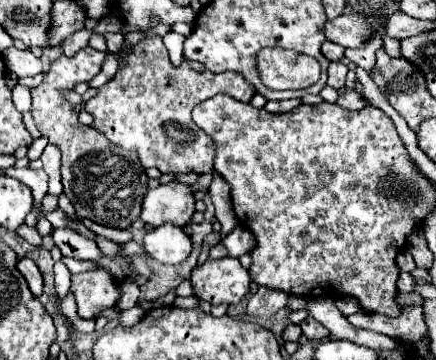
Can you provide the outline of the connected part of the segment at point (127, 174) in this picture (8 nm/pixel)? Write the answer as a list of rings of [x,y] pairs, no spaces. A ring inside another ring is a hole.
[[[85,47],[73,57],[57,57],[45,73],[41,85],[31,89],[31,113],[41,135],[61,149],[63,189],[73,203],[77,217],[91,219],[107,227],[127,229],[139,217],[141,201],[147,191],[147,175],[135,153],[127,153],[121,147],[109,143],[97,129],[81,125],[75,105],[63,95],[65,91],[73,91],[77,83],[91,81],[101,71],[105,59],[107,53],[95,51],[93,47]]]

